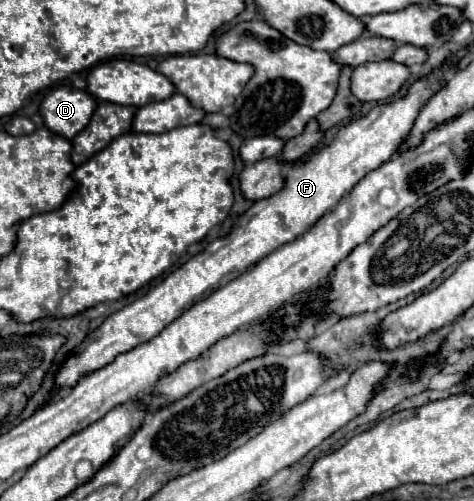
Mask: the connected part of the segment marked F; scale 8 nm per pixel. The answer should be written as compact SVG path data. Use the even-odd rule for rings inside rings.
M440 69L432 71L430 77L416 81L408 89L408 95L400 101L378 105L370 111L370 115L344 125L330 145L322 147L310 161L292 167L286 173L284 189L266 199L254 201L252 207L238 219L238 223L226 237L212 241L202 253L194 255L188 263L170 273L144 297L106 317L98 329L88 333L78 351L74 351L64 361L62 369L56 375L56 387L60 387L60 391L72 389L84 373L102 369L108 363L112 363L116 355L126 353L138 347L140 343L146 343L148 339L156 337L188 307L192 307L200 299L206 299L212 291L236 279L244 269L258 263L264 255L270 255L274 249L306 233L328 209L334 209L340 203L340 199L348 195L366 173L378 169L398 151L398 145L412 129L418 111L424 107L432 91L440 87L440 75Z

